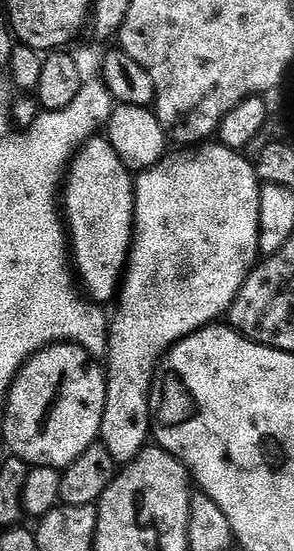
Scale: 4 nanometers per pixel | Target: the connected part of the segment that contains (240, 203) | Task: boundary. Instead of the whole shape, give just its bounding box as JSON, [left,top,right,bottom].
[100,143,262,465]

